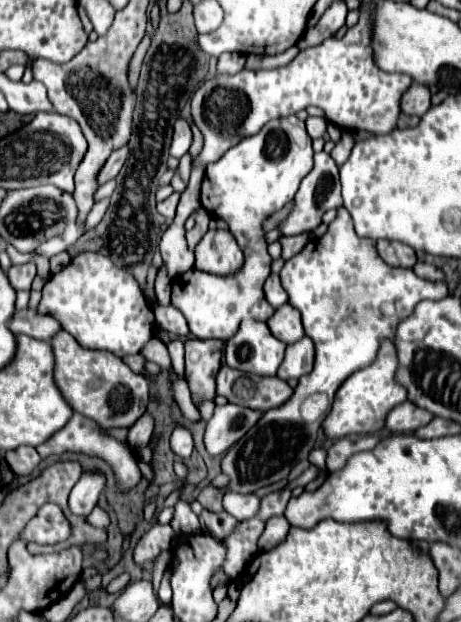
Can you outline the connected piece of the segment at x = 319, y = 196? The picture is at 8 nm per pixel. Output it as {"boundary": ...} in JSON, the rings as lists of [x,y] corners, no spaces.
{"boundary":[[[314,153],[314,169],[302,179],[300,189],[294,197],[294,207],[288,213],[288,217],[284,221],[278,223],[278,229],[282,235],[298,235],[304,231],[312,231],[314,227],[320,225],[322,215],[328,209],[338,209],[342,205],[342,197],[340,197],[340,181],[338,181],[338,165],[334,163],[334,159],[328,153]]]}

